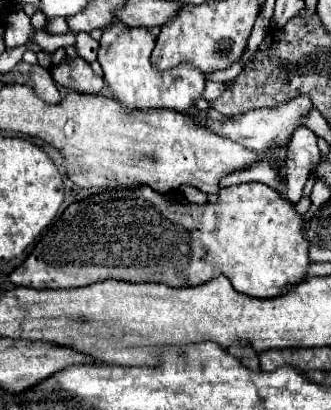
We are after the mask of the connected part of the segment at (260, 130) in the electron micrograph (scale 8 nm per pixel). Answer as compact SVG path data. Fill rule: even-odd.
M296 95L294 99L290 101L284 101L280 103L278 107L272 107L272 109L256 109L252 113L244 113L244 115L236 115L228 121L212 121L212 119L196 119L200 121L202 125L208 125L214 133L220 133L222 137L230 137L232 141L248 147L248 149L254 149L254 151L266 151L270 149L272 145L286 145L292 137L292 133L300 127L300 121L302 117L306 117L312 109L312 101L308 95Z

